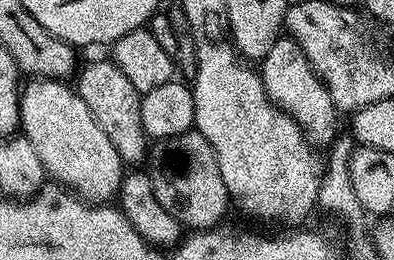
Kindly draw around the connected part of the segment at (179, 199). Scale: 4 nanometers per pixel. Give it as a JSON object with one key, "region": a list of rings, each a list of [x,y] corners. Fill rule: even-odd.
{"region":[[[190,130],[183,134],[175,134],[166,140],[158,140],[149,149],[147,157],[147,171],[151,178],[151,186],[155,186],[155,198],[185,230],[204,230],[218,227],[225,216],[225,211],[231,208],[231,197],[227,186],[223,186],[223,174],[219,174],[219,162],[215,150],[203,138],[203,134],[196,130]]]}

